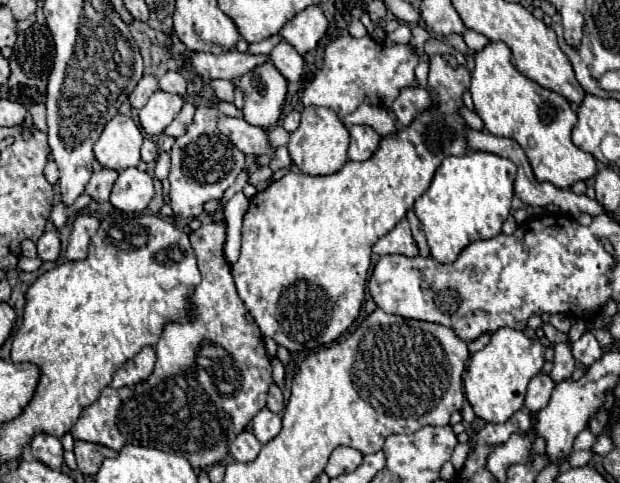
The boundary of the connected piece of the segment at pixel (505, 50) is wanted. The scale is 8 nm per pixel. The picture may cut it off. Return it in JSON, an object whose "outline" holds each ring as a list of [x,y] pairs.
{"outline":[[[497,41],[489,43],[475,55],[471,95],[477,115],[483,119],[489,133],[515,139],[525,151],[537,181],[549,181],[559,189],[569,189],[577,181],[591,179],[597,173],[597,163],[591,153],[581,151],[571,141],[571,131],[577,123],[577,113],[569,101],[531,81],[511,63],[511,49]]]}

